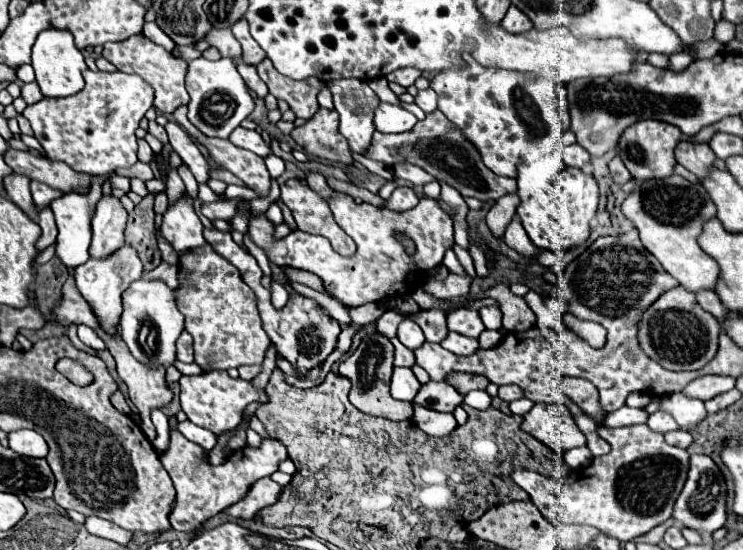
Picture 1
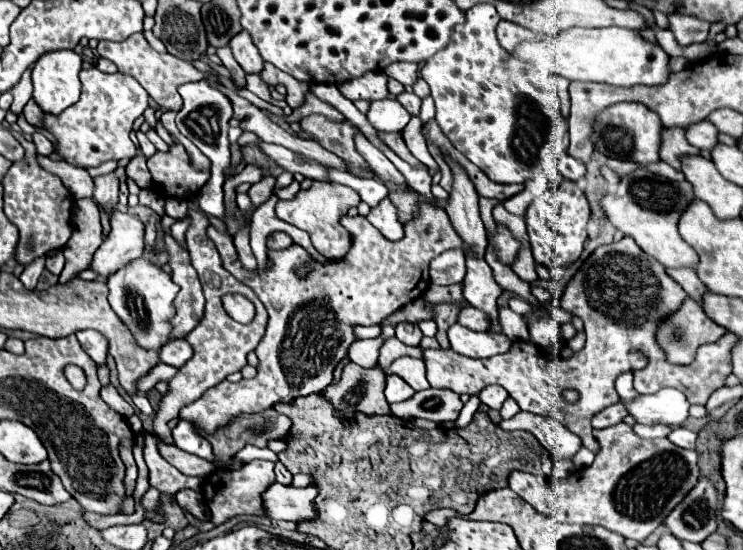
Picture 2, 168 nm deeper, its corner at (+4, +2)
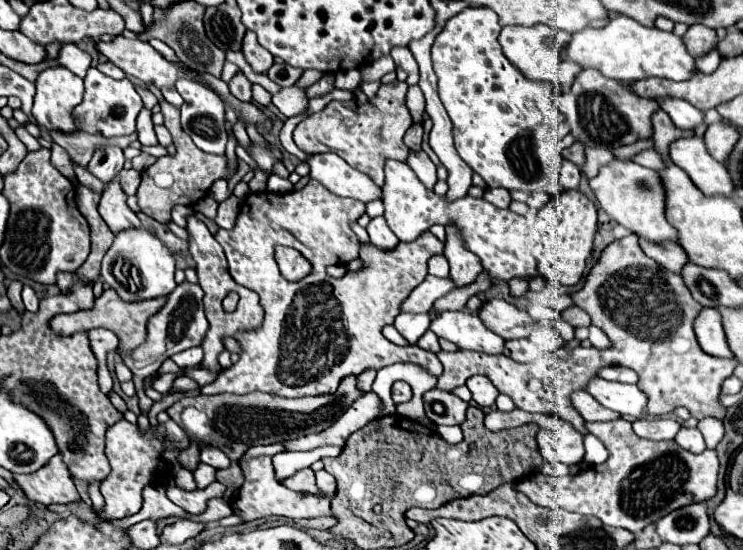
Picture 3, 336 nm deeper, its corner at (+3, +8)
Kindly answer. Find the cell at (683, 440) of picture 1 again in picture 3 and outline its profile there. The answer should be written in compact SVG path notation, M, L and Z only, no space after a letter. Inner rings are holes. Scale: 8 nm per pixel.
M681 426L681 430L677 432L675 436L675 442L689 450L689 452L703 452L705 450L705 440L703 440L703 434L697 430L697 428L685 428Z

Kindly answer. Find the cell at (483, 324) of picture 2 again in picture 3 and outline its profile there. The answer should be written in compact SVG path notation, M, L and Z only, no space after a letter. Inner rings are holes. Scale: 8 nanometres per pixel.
M487 300L479 308L477 316L489 330L503 336L505 340L525 338L535 328L535 322L529 314L525 314L523 310L515 308L505 300Z

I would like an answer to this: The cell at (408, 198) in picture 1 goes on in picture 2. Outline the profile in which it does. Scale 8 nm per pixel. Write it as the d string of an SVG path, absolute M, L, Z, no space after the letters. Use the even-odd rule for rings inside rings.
M384 198L376 208L370 210L366 220L386 238L386 240L400 240L404 236L404 228L398 226L398 218L394 218L394 204Z

